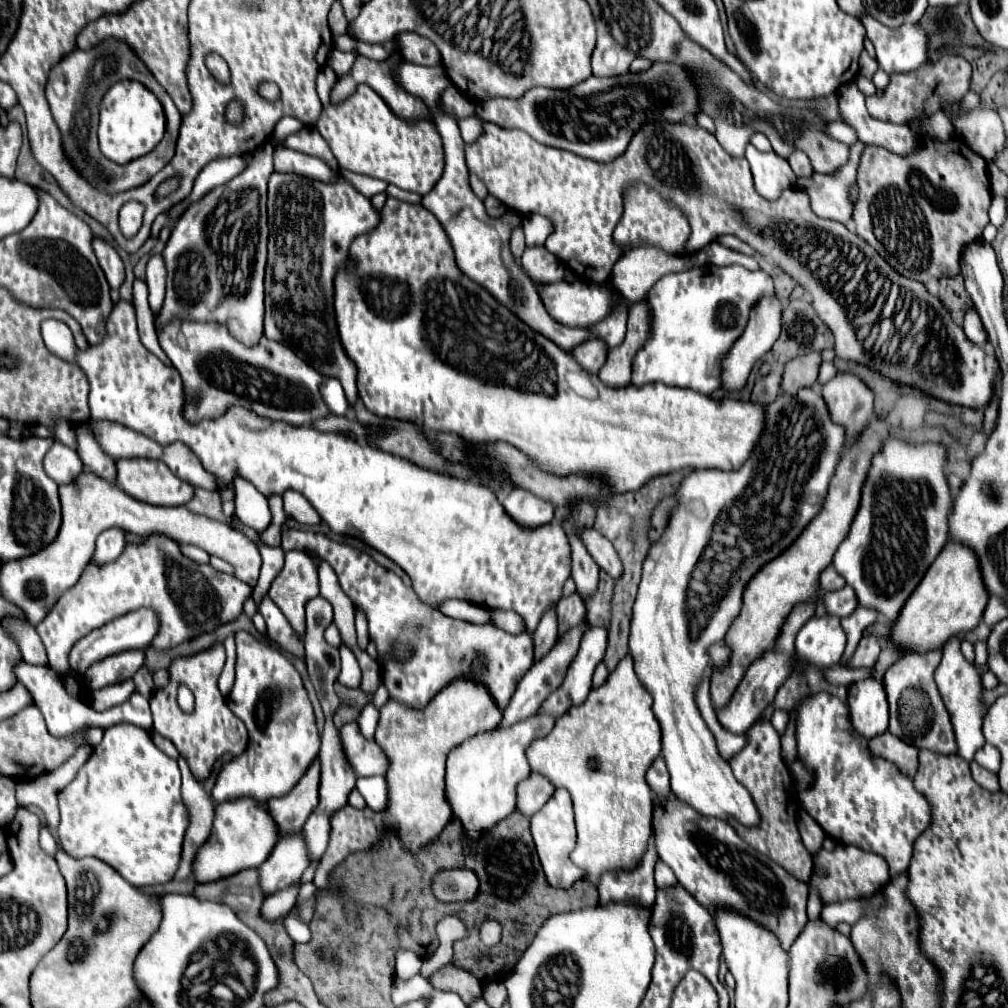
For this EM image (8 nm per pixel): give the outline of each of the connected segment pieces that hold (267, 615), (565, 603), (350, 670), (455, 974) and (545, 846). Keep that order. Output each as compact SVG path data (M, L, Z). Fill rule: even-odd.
M266 595L259 606L259 612L264 617L268 625L268 635L272 641L276 641L280 647L296 655L298 659L304 659L304 643L300 641L298 633L294 631L292 625L288 625L286 617L277 605Z
M574 593L570 597L562 597L556 605L558 617L558 639L572 627L580 627L586 621L586 605L582 603L580 595Z
M344 644L339 648L341 658L341 672L338 681L346 687L360 687L360 665L353 652Z
M448 965L448 969L444 969L444 973L436 973L436 977L432 977L432 981L438 989L448 989L448 991L468 991L468 1005L472 1001L476 1001L478 997L482 997L482 985L478 987L480 981L476 981L476 977L472 977L472 973L464 973L462 969L456 969L454 965Z
M556 789L548 803L530 819L530 831L536 843L536 853L544 867L546 879L552 887L568 887L574 881L582 879L582 871L570 861L570 851L576 847L576 827L574 827L574 811L572 799L566 789Z

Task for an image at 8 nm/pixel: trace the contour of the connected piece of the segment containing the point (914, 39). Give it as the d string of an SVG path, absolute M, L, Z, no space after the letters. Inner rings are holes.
M864 17L864 27L876 47L876 61L886 73L914 71L926 63L926 37L918 25L902 25L890 29L874 17Z

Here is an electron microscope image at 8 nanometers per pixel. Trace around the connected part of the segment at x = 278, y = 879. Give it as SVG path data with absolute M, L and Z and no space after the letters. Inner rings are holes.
M300 833L292 837L282 837L268 855L268 859L258 867L262 895L270 897L276 891L298 885L308 863L310 861Z

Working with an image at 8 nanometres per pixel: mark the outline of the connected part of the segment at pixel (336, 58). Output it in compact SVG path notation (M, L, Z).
M336 49L332 50L331 63L337 76L342 76L350 71L355 61L357 53L353 51L341 52Z

